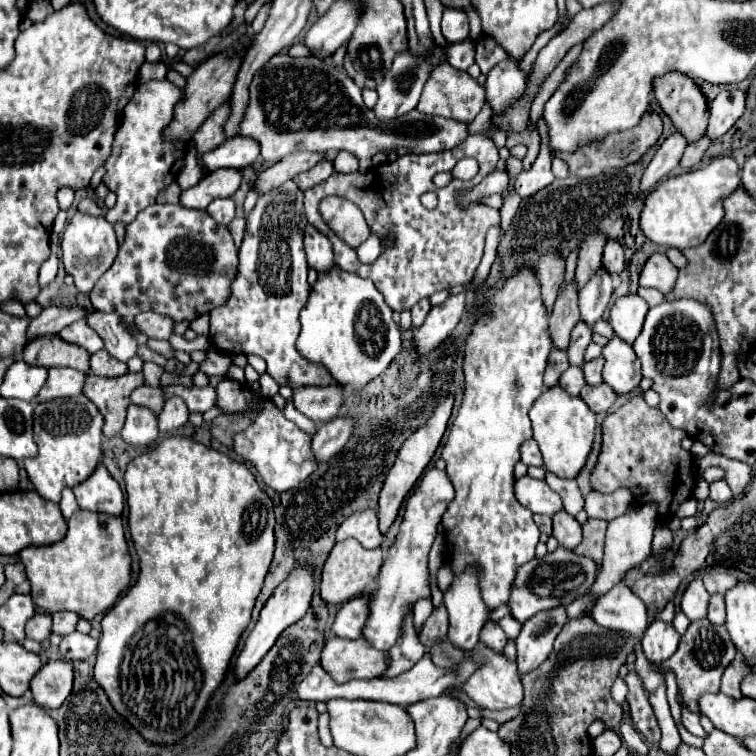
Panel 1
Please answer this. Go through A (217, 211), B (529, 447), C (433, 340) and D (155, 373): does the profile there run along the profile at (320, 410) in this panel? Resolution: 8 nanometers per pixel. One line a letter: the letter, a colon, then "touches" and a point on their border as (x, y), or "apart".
A: apart
B: apart
C: apart
D: apart

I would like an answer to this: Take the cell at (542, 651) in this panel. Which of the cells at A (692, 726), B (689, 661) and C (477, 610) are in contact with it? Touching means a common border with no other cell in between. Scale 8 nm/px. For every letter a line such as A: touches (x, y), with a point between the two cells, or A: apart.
A: apart
B: apart
C: apart

